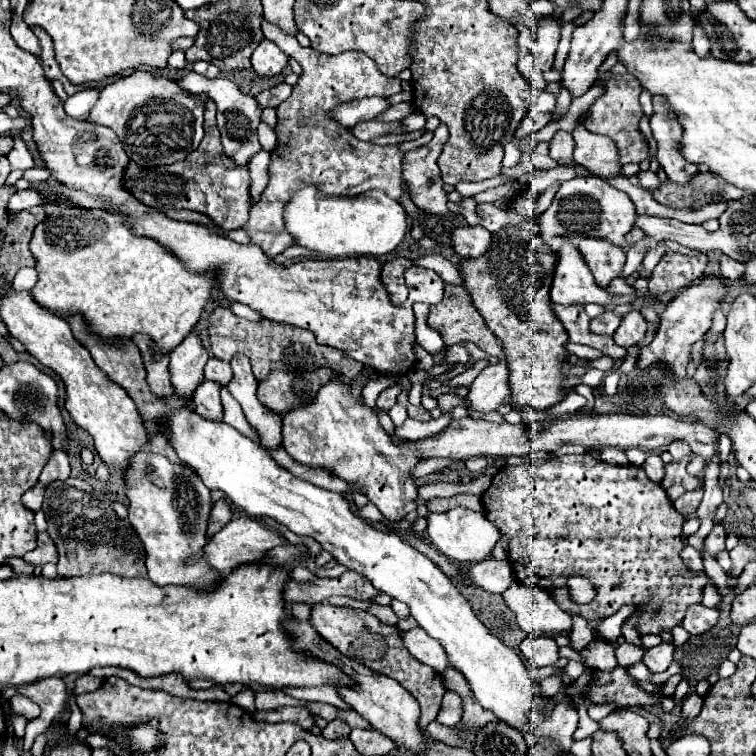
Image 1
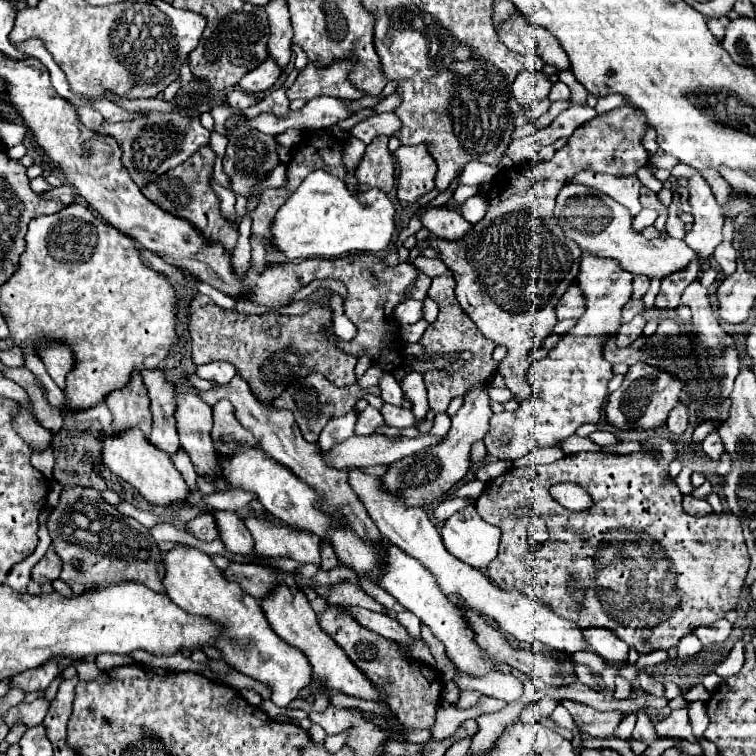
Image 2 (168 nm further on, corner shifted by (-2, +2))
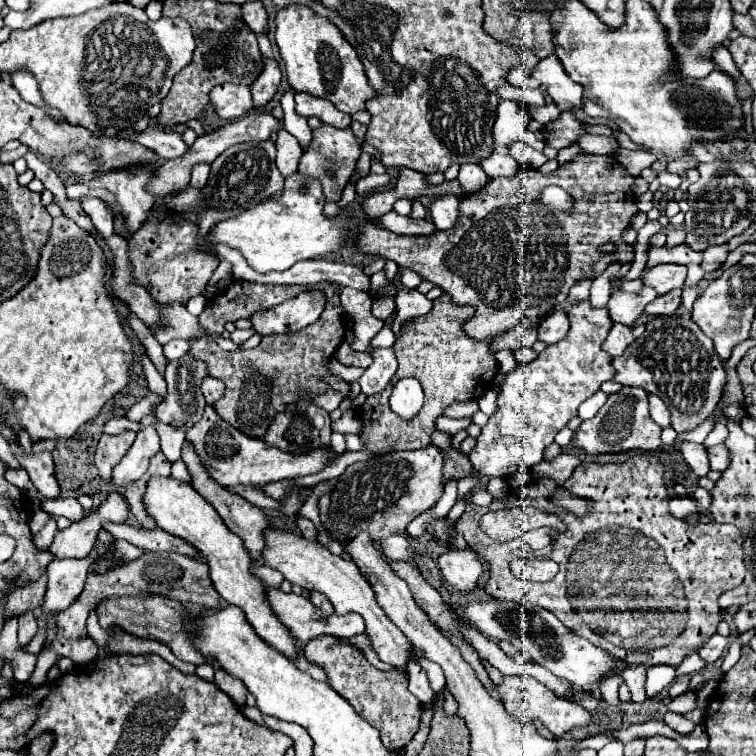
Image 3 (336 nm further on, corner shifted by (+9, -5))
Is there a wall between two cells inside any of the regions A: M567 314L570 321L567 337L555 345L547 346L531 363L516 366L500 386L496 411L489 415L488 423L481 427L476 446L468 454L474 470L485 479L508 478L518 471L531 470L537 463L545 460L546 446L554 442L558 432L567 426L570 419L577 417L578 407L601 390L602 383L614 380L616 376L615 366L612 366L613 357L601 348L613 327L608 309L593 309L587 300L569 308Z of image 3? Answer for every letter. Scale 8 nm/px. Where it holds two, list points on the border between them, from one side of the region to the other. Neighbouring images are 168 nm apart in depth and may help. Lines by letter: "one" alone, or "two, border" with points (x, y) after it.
A: one

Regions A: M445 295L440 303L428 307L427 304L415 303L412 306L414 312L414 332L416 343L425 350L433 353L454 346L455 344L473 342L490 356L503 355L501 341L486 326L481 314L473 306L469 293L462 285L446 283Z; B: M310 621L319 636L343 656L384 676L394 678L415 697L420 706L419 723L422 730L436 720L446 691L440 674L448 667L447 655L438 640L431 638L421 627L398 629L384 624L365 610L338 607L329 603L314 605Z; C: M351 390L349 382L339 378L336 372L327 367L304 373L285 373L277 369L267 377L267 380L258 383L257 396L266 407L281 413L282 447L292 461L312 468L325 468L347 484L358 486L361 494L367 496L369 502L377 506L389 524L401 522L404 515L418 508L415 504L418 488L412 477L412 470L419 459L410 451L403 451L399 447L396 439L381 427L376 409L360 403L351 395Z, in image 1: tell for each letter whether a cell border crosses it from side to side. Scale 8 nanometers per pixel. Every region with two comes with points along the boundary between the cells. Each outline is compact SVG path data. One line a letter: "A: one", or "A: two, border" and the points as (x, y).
A: two, border (429, 307), (427, 309), (426, 321), (440, 335), (444, 347)
B: two, border (398, 629), (397, 632), (404, 647), (415, 658), (428, 665), (439, 675)
C: two, border (338, 377), (332, 378), (326, 383), (316, 393), (310, 403), (281, 413)

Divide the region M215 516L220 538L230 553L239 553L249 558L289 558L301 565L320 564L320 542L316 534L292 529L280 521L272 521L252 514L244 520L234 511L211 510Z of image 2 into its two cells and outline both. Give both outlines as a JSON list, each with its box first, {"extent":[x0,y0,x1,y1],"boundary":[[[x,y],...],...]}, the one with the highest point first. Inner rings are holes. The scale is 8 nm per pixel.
[{"extent":[211,510,257,558],"boundary":[[[211,510],[215,516],[220,538],[230,553],[239,553],[249,558],[257,558],[252,553],[252,536],[248,533],[244,520],[234,511]]]},{"extent":[244,514,320,565],"boundary":[[[252,514],[244,519],[252,536],[252,553],[257,558],[289,558],[301,565],[320,564],[320,542],[316,534],[292,529],[280,521],[272,521]]]}]

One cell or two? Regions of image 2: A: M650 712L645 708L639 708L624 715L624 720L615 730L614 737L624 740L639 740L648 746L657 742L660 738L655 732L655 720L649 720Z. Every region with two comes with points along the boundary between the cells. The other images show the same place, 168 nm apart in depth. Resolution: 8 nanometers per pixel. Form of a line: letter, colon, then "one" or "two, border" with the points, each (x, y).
A: two, border (645, 711), (643, 710), (637, 715), (631, 733), (632, 738)

